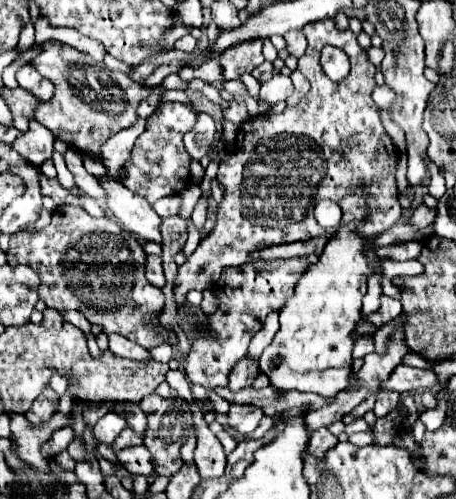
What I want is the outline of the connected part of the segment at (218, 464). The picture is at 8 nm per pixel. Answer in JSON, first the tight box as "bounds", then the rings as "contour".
{"bounds":[191,403,227,479],"contour":[[[191,403],[191,411],[195,415],[195,431],[197,431],[197,447],[195,447],[195,465],[203,479],[221,477],[227,467],[225,451],[219,439],[209,431],[207,423],[203,421],[203,411]]]}

